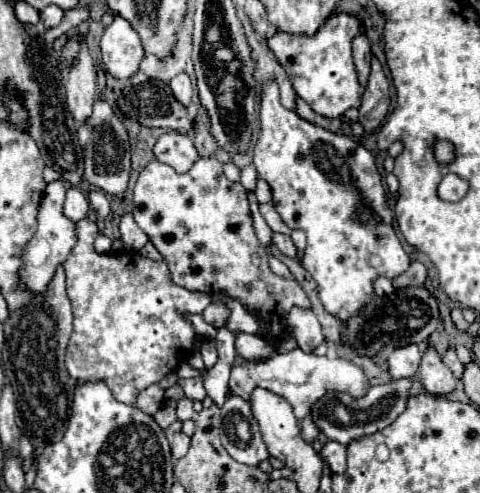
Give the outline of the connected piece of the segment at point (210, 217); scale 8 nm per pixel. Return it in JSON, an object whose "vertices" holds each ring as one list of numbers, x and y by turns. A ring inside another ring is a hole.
{"vertices":[[198,158,198,162,194,162,194,166,186,174,176,174,170,166,152,160,140,172,134,186,132,216,136,224,150,236,150,242,156,246,156,250,164,256,164,262,176,286,188,288,192,292,226,292,228,296,240,300,240,304,262,324,262,332,258,336,272,342,288,338,286,314,294,306,310,308,307,294,294,280,276,276,270,270,270,252,260,246,254,234,246,190,240,182,230,182,224,176,222,164,216,158]]}

